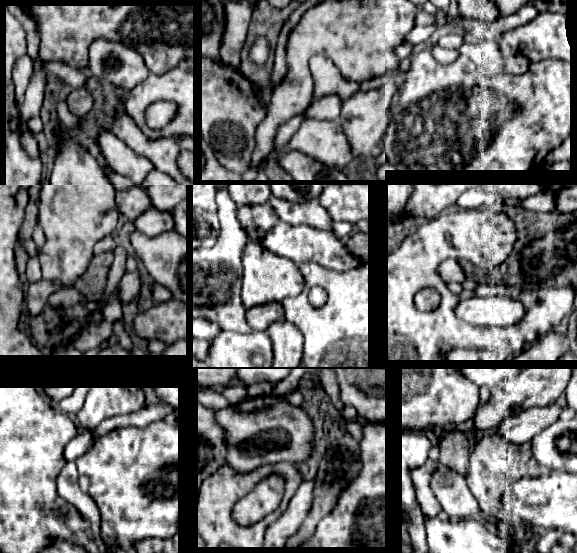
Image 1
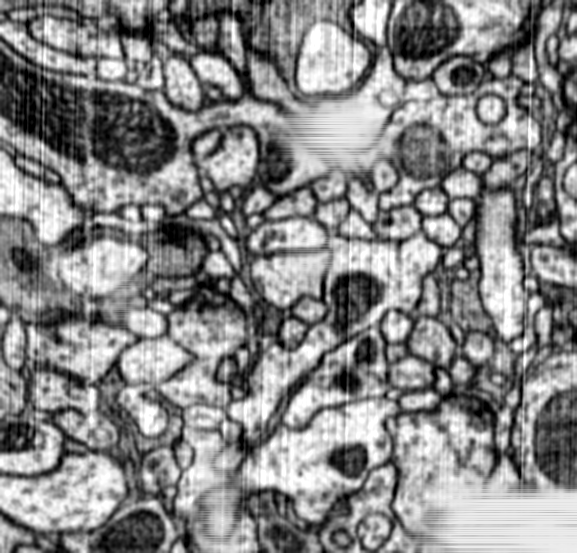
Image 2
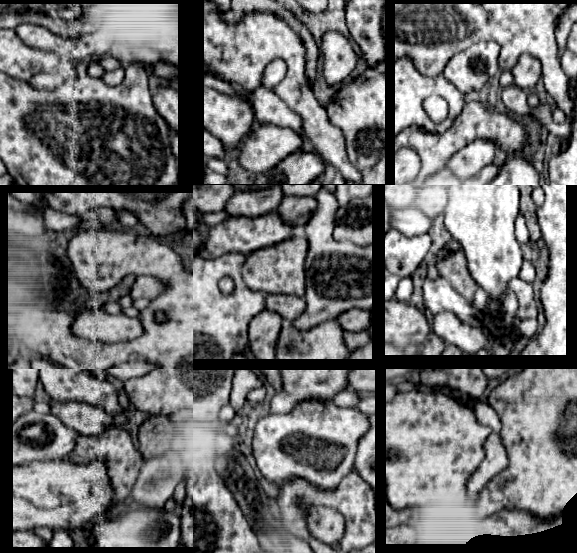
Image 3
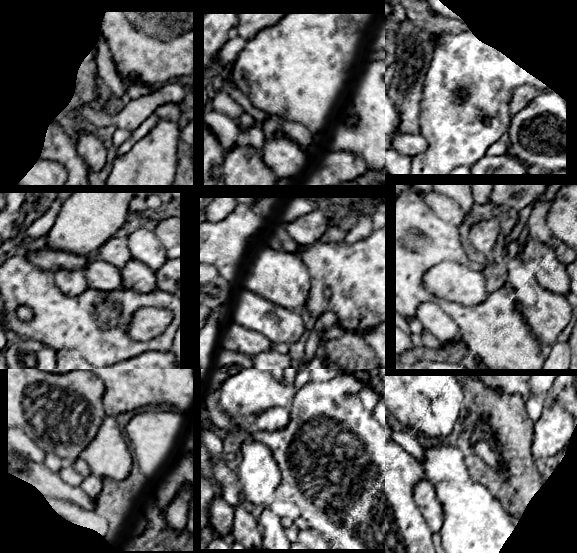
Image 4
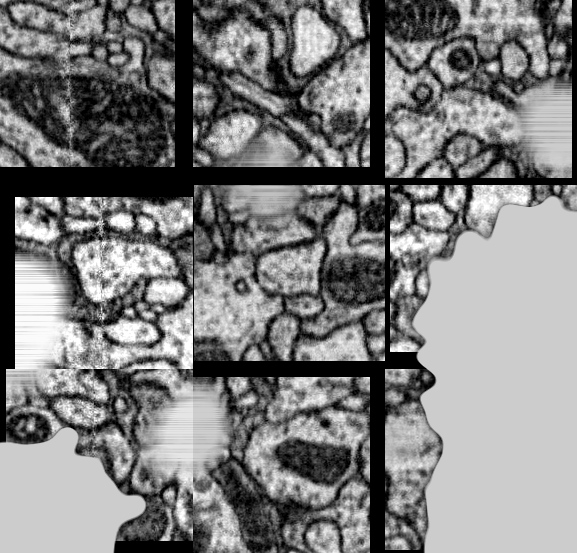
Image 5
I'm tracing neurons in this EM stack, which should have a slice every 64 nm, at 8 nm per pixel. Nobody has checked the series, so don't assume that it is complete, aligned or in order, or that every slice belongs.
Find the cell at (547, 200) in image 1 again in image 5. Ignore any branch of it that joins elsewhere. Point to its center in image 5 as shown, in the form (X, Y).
(75, 226)

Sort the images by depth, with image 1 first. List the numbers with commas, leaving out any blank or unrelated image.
1, 3, 5, 4, 2

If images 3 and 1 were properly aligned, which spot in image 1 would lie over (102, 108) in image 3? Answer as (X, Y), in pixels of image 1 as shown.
(451, 89)

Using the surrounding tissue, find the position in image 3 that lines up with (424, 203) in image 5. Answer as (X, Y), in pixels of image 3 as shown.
(408, 207)

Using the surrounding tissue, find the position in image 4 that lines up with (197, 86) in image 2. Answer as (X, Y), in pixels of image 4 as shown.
(245, 470)

